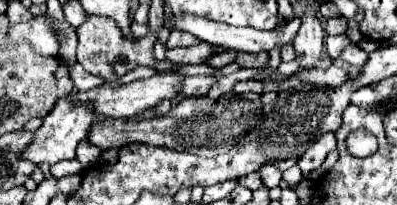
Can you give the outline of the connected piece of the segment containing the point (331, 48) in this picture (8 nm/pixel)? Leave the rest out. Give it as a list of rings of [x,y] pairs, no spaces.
[[[346,34],[340,36],[328,36],[326,38],[326,52],[330,58],[338,58],[338,54],[350,44],[350,38]]]

